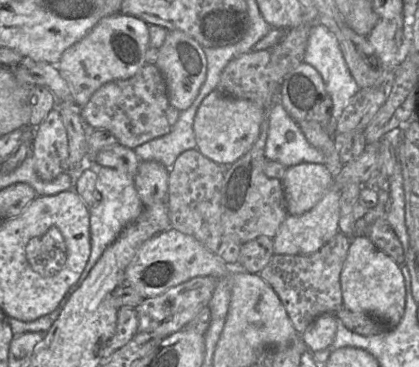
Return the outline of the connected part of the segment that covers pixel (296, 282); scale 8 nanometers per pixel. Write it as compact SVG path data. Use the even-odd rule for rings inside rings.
M338 232L318 251L307 255L273 254L259 273L277 293L289 318L301 335L320 315L336 314L343 307L340 276L346 260L351 238Z

